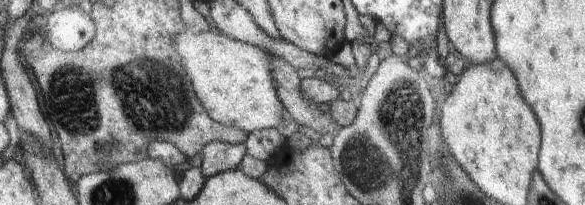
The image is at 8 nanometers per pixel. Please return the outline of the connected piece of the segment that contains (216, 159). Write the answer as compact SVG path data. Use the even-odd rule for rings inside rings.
M212 142L205 146L202 153L203 175L207 180L219 173L233 171L240 167L247 155L247 147L243 143L233 145L231 143Z

